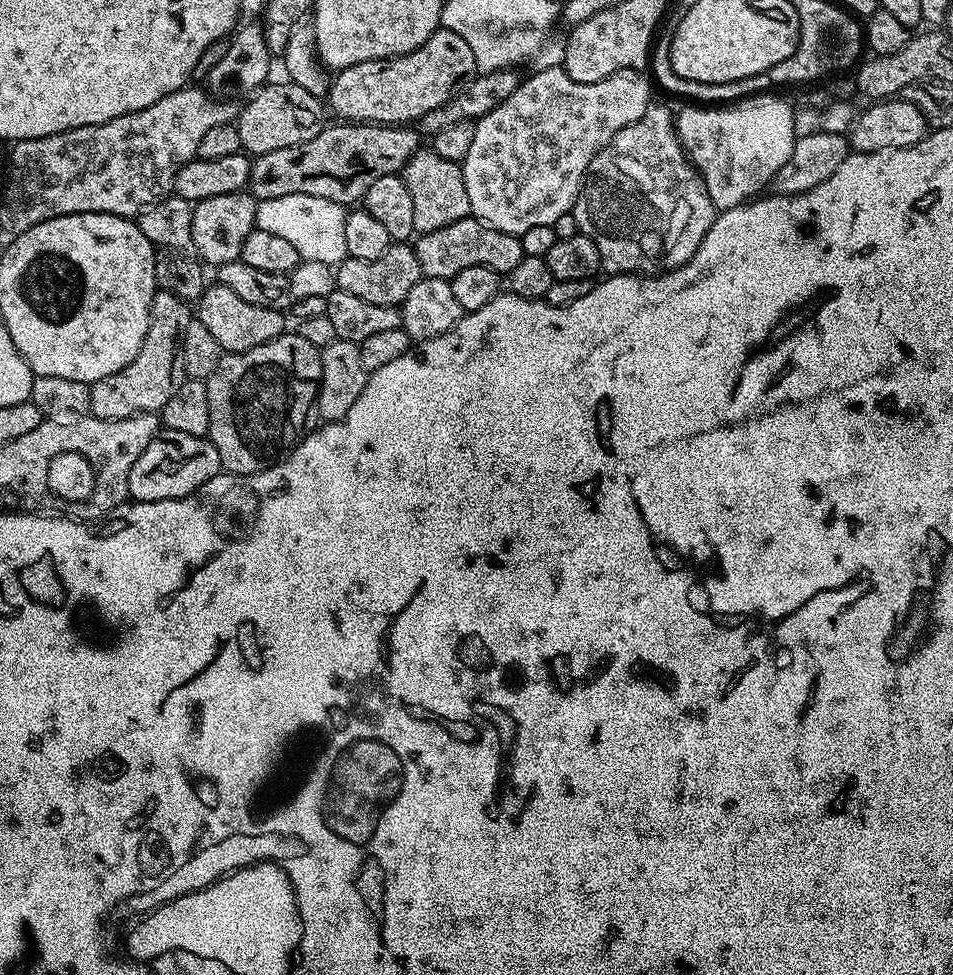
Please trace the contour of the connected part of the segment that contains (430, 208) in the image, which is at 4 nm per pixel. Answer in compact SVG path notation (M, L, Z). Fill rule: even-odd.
M431 150L415 152L402 173L404 181L412 189L414 198L414 226L423 234L430 230L442 230L450 222L467 220L470 216L470 194L466 194L464 169Z

